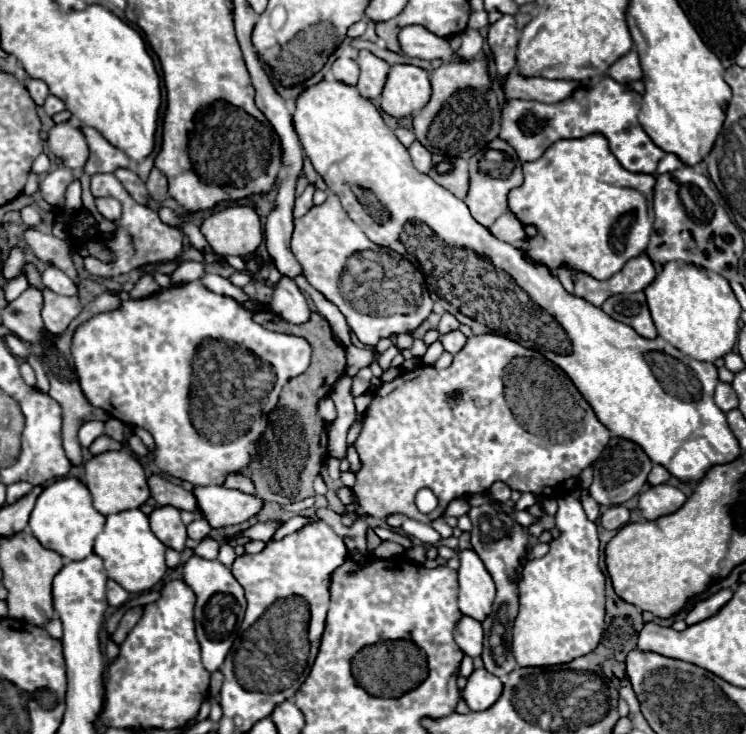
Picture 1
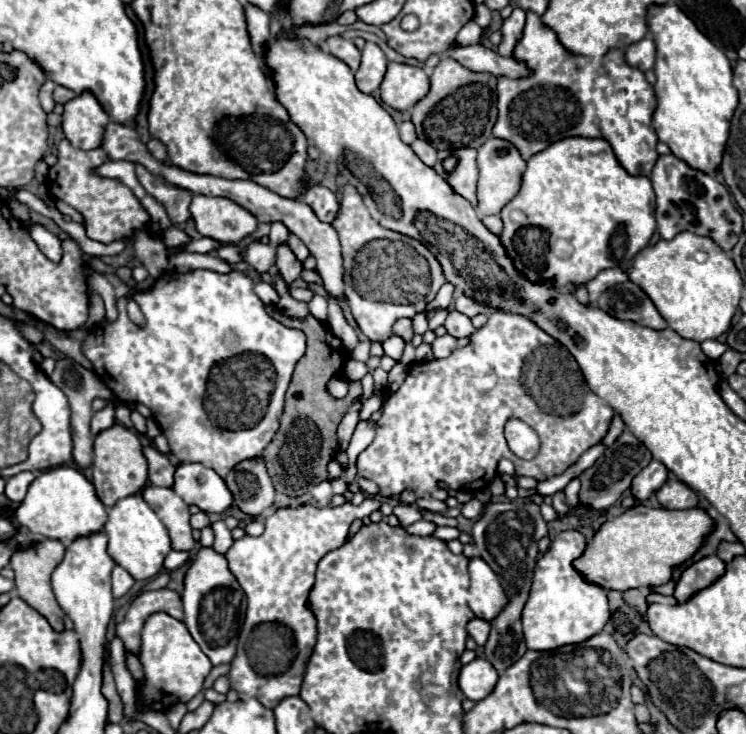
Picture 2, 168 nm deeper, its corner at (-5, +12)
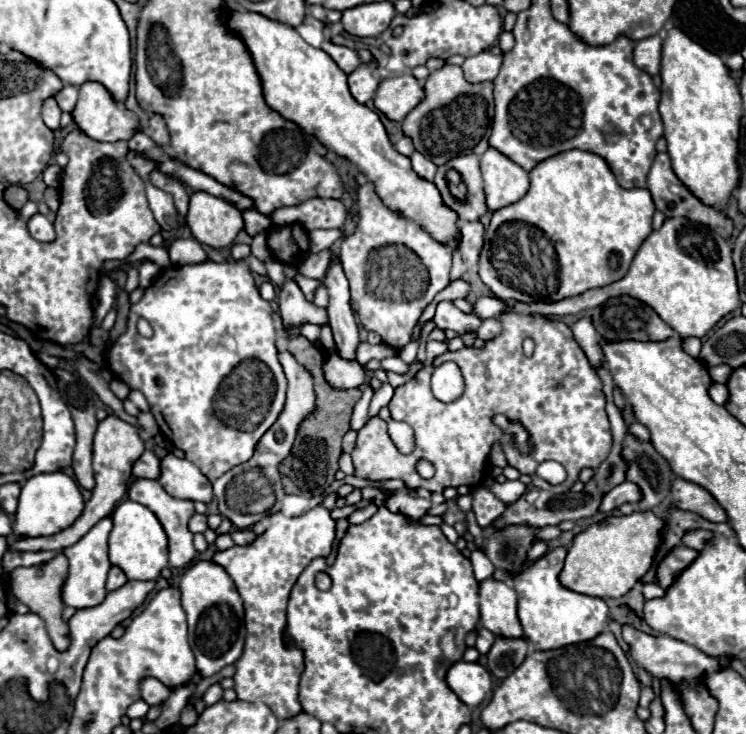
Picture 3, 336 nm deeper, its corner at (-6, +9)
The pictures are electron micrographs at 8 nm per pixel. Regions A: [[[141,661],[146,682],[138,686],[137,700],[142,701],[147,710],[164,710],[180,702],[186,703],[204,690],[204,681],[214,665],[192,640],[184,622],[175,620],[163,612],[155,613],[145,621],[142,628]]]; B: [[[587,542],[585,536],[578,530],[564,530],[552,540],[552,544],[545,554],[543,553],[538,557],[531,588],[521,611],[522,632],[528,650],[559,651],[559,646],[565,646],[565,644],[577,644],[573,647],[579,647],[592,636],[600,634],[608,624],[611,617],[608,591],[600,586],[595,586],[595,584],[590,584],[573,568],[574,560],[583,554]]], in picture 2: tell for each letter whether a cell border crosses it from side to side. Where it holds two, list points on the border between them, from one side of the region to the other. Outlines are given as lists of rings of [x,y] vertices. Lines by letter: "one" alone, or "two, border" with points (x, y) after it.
A: one
B: one

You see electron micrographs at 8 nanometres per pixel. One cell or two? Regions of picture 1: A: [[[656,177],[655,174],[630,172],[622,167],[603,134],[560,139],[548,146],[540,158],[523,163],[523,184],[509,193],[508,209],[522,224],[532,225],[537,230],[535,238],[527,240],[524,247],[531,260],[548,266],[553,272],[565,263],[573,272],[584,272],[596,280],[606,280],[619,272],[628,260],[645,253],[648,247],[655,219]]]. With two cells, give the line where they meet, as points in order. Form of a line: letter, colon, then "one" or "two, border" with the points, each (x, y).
A: one

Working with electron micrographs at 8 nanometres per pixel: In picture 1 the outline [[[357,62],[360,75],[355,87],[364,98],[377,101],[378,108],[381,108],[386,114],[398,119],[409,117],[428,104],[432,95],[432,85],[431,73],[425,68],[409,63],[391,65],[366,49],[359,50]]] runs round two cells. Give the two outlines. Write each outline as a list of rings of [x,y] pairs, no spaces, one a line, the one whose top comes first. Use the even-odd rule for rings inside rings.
[[[366,49],[359,50],[357,62],[360,75],[355,87],[364,98],[377,101],[382,95],[391,64]]]
[[[414,64],[391,65],[378,108],[398,119],[419,112],[432,95],[430,76],[429,71]]]

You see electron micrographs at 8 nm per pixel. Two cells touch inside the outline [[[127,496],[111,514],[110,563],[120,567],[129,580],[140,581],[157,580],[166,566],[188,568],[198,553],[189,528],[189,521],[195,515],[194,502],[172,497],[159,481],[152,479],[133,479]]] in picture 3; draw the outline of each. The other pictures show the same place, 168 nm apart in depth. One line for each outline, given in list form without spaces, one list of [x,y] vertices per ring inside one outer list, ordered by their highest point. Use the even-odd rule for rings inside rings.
[[[133,479],[131,486],[128,488],[127,496],[128,499],[148,507],[158,517],[158,521],[162,523],[169,541],[170,568],[188,568],[194,562],[193,560],[197,557],[198,553],[193,544],[193,533],[189,528],[189,521],[192,515],[195,515],[194,502],[172,497],[160,485],[159,481],[152,479]]]
[[[121,500],[111,514],[112,530],[109,532],[109,559],[120,567],[129,580],[155,581],[169,566],[169,541],[158,517],[137,501]]]

